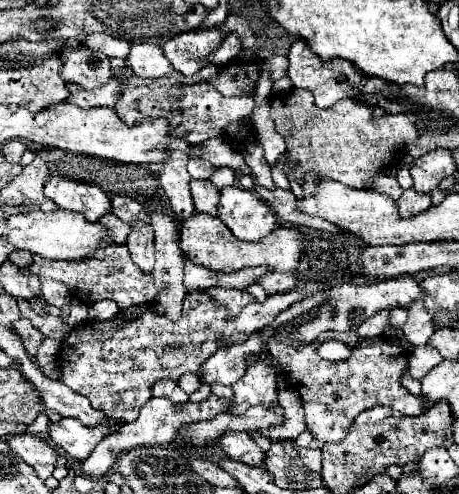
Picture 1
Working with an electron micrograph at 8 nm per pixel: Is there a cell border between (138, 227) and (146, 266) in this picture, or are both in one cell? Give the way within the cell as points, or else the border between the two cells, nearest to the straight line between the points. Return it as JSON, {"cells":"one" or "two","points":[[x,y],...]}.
{"cells":"one","points":[[134,248]]}

